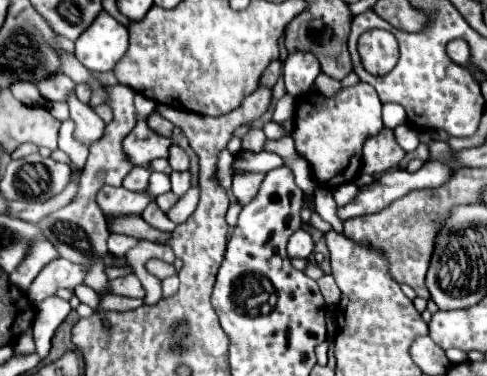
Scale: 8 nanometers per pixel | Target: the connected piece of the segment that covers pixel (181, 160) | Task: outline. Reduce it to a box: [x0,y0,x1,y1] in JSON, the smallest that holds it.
[167,144,189,170]

